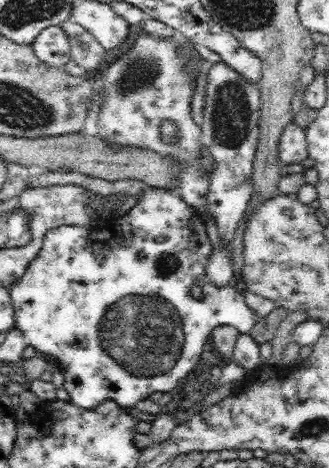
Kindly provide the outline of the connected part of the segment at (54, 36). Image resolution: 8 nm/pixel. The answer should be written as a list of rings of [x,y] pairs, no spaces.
[[[61,26],[46,27],[32,43],[35,55],[49,67],[64,67],[71,60],[69,36]]]

